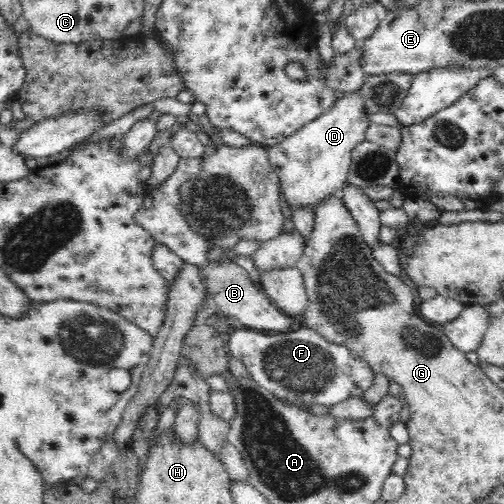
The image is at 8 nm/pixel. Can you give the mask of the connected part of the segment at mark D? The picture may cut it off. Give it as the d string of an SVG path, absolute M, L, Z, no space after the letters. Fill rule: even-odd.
M350 93L330 113L267 148L267 157L279 181L280 194L291 211L314 212L322 202L339 195L347 183L352 149L365 138L368 124L360 95Z

